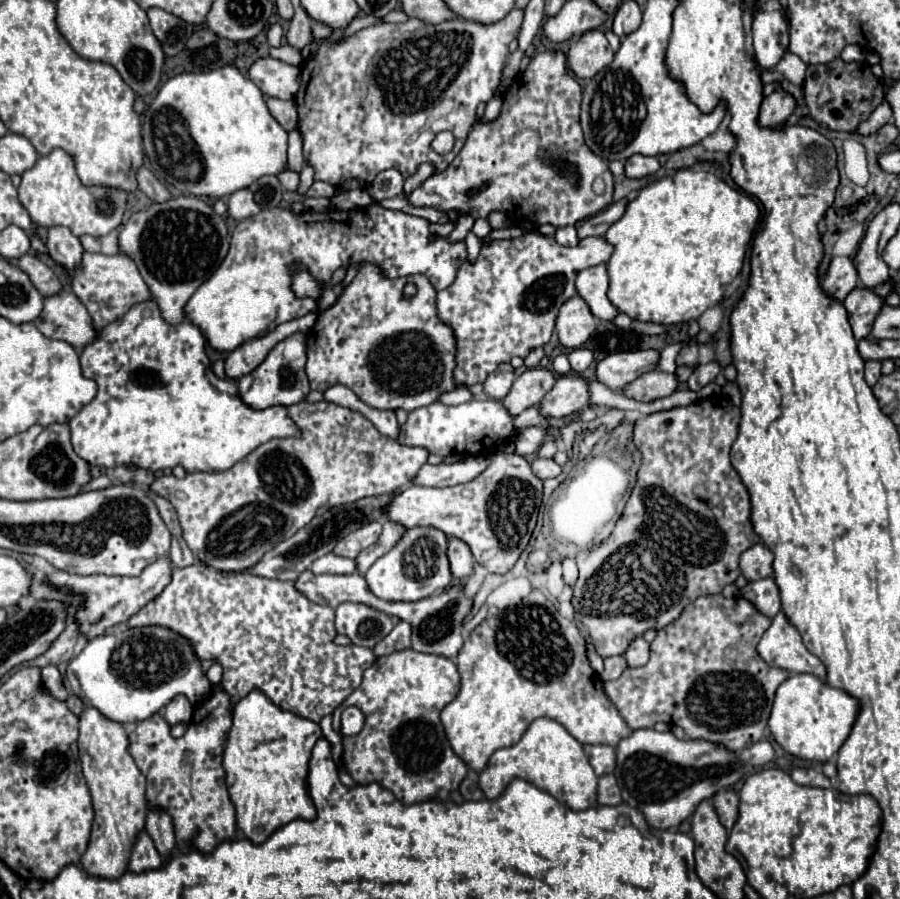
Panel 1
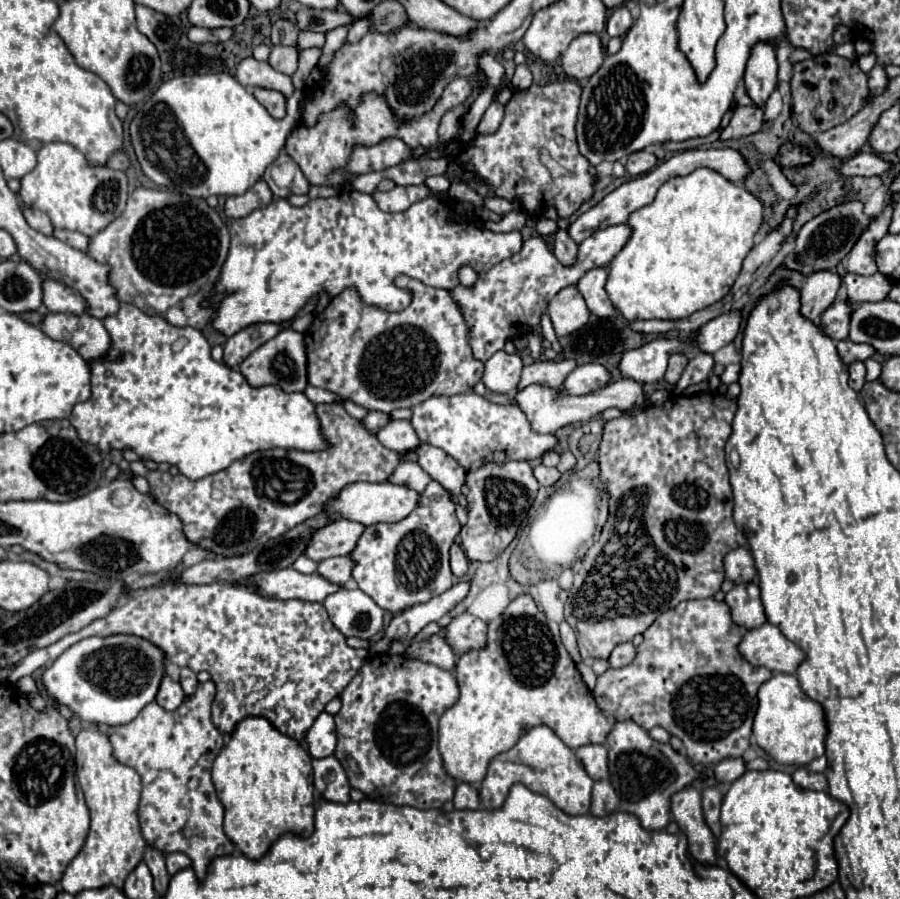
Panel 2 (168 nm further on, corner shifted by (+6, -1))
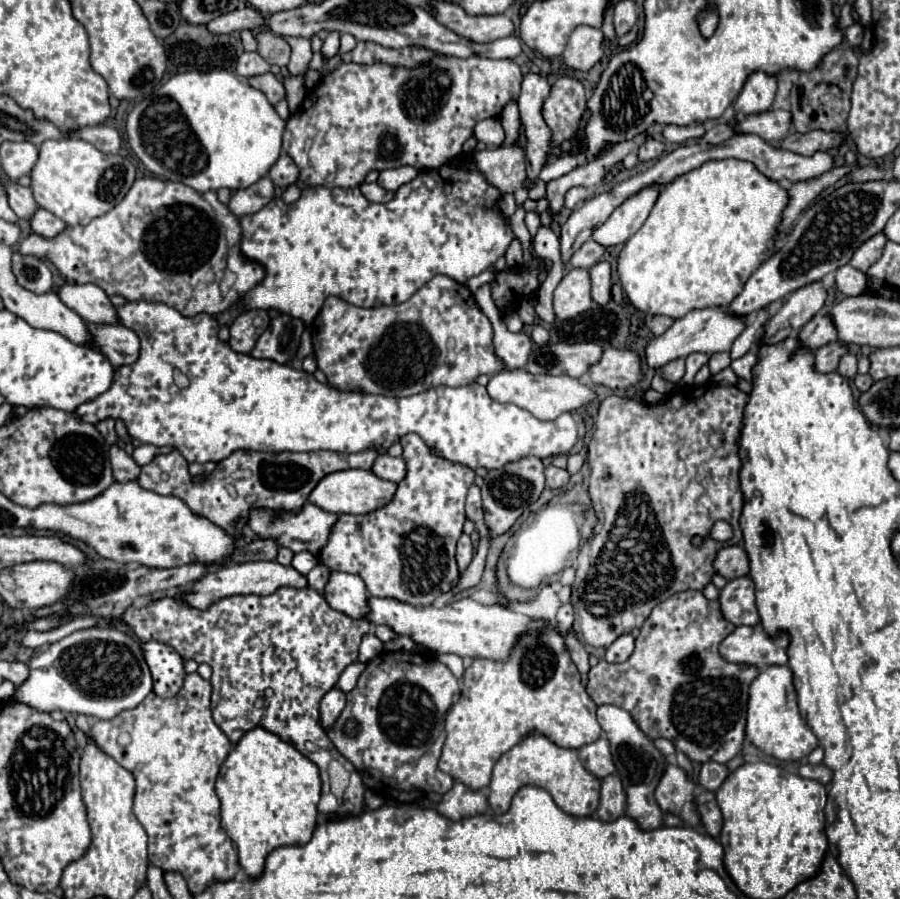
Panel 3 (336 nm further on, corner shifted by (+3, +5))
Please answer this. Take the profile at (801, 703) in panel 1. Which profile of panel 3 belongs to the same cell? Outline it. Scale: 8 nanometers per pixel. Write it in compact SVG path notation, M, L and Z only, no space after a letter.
M771 665L761 671L751 687L747 701L747 725L745 737L763 753L781 761L797 761L807 757L819 743L813 731L807 727L797 709L797 695L793 687L793 675L787 665Z

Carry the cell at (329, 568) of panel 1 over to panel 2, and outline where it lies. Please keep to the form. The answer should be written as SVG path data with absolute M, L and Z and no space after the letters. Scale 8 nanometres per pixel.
M302 555L302 557L298 557L298 559L296 559L296 563L294 563L292 567L294 567L296 571L300 571L300 573L314 573L314 571L318 569L318 563Z

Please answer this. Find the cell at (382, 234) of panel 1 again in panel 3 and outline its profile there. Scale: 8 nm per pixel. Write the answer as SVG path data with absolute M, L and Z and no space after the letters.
M445 163L439 169L419 171L417 177L411 183L405 183L403 187L399 187L395 191L395 197L391 201L387 201L387 203L371 203L371 201L367 201L361 195L359 187L353 187L353 189L307 187L307 189L303 189L299 201L295 201L291 205L283 203L281 199L273 199L259 213L253 213L251 221L249 221L249 215L239 219L241 227L243 227L243 239L241 239L243 255L247 255L249 259L261 263L265 267L265 271L267 271L265 279L245 295L245 305L247 305L247 309L277 309L281 313L291 313L293 317L297 317L297 319L301 319L301 321L305 321L309 325L315 319L315 315L319 313L319 309L323 307L323 299L327 299L329 295L341 297L343 301L347 301L347 303L351 303L355 307L381 307L381 305L397 305L397 303L407 301L419 287L423 287L435 275L447 275L447 277L451 277L451 279L455 279L459 283L467 283L467 279L471 279L473 275L479 275L481 271L489 269L501 255L505 255L509 243L513 241L513 231L507 225L505 217L501 215L501 209L499 209L499 203L497 203L499 199L501 199L501 191L497 187L489 185L487 179L477 169L467 169L467 167L449 165L449 163Z

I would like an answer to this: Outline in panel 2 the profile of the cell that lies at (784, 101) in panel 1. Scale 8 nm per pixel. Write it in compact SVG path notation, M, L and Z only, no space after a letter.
M748 105L748 107L738 107L728 123L728 127L722 131L720 139L728 141L728 139L740 139L740 137L748 137L754 135L762 129L764 125L764 107L758 105Z

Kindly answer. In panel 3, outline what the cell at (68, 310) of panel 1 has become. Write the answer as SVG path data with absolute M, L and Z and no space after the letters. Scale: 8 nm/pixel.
M89 325L93 347L101 351L115 369L139 359L139 337L125 325Z

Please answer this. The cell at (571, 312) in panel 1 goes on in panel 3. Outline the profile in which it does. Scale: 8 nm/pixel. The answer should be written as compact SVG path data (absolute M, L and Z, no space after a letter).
M571 269L553 293L553 307L559 319L573 319L591 307L591 279L587 269Z

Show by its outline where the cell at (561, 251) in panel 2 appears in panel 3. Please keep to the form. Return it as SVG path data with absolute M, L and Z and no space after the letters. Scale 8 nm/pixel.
M589 239L573 253L573 257L569 259L569 265L581 267L581 269L591 269L603 257L603 253L605 253L605 247L595 243L593 239Z

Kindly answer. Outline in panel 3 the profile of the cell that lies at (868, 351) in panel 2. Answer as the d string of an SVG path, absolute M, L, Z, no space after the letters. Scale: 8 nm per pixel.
M841 341L819 347L815 351L815 371L819 371L819 373L835 371L837 363L839 363L839 357L843 353L847 353L847 349L845 349L845 343L841 343Z

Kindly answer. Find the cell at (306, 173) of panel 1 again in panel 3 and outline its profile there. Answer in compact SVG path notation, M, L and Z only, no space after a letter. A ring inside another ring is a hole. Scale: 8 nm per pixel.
M435 55L427 63L417 67L391 67L387 63L359 65L341 61L335 71L321 77L313 93L317 97L305 97L301 107L291 113L285 133L283 151L299 167L299 179L305 185L323 187L357 187L365 181L369 171L383 171L387 167L429 167L437 169L461 155L463 143L473 135L473 127L489 117L499 117L509 101L519 97L523 73L511 59L487 59L487 57L449 57ZM393 135L399 145L399 153L383 153L379 139Z

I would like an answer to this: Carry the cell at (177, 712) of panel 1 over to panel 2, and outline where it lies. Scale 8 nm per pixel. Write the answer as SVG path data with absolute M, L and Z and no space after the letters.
M164 677L160 691L156 695L156 703L168 711L174 711L182 705L182 701L184 701L184 693L182 693L180 683L174 683L170 681L170 677Z

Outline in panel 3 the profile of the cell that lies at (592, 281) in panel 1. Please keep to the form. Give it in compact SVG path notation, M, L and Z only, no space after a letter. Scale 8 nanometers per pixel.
M599 261L591 267L591 297L599 305L607 305L611 301L611 267L607 261Z

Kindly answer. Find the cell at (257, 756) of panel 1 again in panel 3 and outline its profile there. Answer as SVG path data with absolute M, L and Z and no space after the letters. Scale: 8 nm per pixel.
M255 727L243 735L223 763L217 779L221 799L221 827L233 839L239 865L247 877L259 879L267 855L285 845L309 843L317 827L317 803L321 793L319 769L281 737Z

